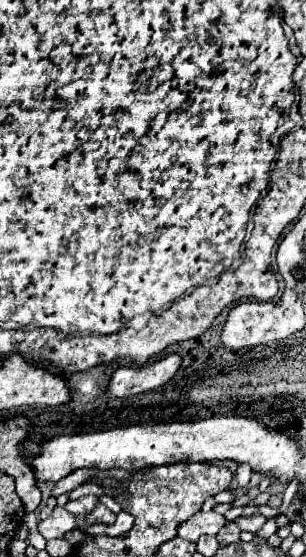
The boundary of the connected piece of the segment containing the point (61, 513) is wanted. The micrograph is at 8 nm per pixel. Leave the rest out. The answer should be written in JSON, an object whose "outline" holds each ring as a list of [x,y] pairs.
{"outline":[[[56,507],[48,519],[38,523],[38,533],[46,541],[50,541],[50,539],[64,537],[64,533],[72,531],[74,527],[76,527],[76,517],[72,513],[68,513],[64,507]]]}

